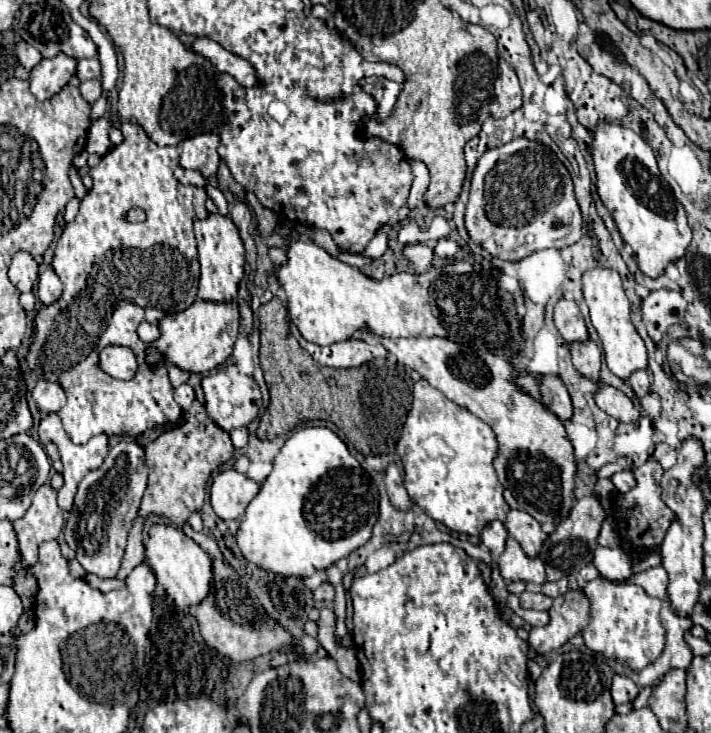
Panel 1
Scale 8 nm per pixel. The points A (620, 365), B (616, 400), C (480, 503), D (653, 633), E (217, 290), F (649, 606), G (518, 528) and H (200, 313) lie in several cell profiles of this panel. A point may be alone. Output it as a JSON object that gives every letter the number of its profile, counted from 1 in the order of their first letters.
{"A":1,"B":2,"C":3,"D":4,"E":5,"F":4,"G":6,"H":7}

